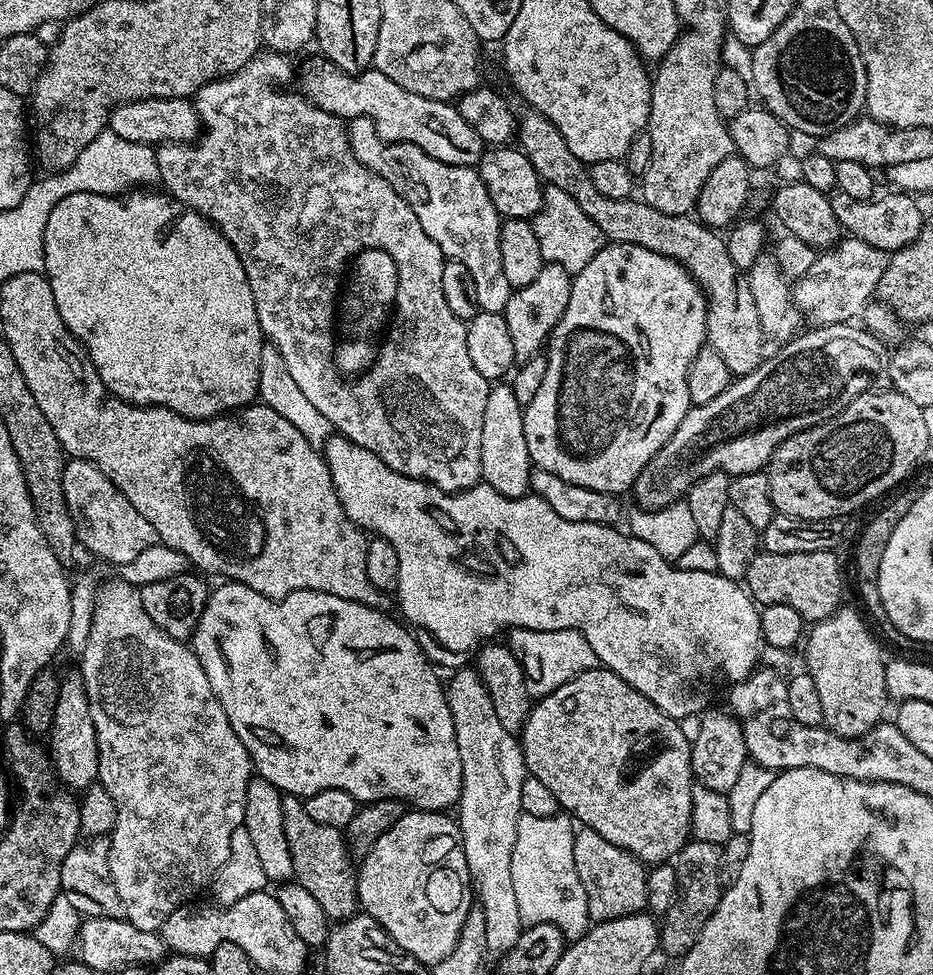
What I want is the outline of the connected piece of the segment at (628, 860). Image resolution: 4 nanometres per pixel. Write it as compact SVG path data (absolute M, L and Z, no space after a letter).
M581 827L576 832L574 866L578 870L578 878L582 878L582 890L586 890L586 910L589 921L601 924L614 918L634 916L647 909L648 874L645 865L622 846L614 846L614 842L606 842L602 834L586 827Z

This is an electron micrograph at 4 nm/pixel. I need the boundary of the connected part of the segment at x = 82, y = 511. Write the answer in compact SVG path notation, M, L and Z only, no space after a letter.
M72 458L65 463L62 494L66 494L66 506L76 527L79 547L93 552L98 559L123 566L134 562L142 550L158 543L154 526L150 526L150 522L130 506L114 482L110 482L110 478L88 460Z

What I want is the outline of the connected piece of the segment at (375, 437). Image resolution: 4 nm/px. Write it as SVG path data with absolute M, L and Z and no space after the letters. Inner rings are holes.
M264 50L231 76L221 76L220 79L211 80L206 86L198 89L194 103L196 113L199 114L202 121L199 142L161 144L156 148L156 161L160 171L159 183L165 184L163 187L166 189L167 195L182 201L188 208L193 208L198 214L211 220L216 229L230 242L230 246L234 246L234 250L246 270L250 290L254 294L254 306L258 310L261 333L266 337L267 343L273 344L278 350L278 354L282 354L282 358L290 370L290 375L294 377L295 384L300 387L302 394L306 394L306 399L332 423L333 429L350 442L370 450L370 454L378 454L378 458L382 458L382 462L386 462L386 466L390 466L390 470L394 470L398 474L409 476L415 480L425 480L428 484L438 486L443 492L465 492L475 484L481 483L482 480L480 474L482 413L486 411L486 398L490 382L486 378L482 378L482 374L478 374L478 370L474 370L474 362L470 362L470 353L466 350L467 323L458 319L454 310L450 310L450 305L446 303L446 294L442 294L442 270L446 257L442 254L438 242L434 242L434 238L430 238L430 234L426 234L426 230L422 230L422 222L418 222L418 214L414 214L414 210L402 198L402 194L398 194L398 190L394 190L394 186L390 186L390 182L386 182L386 178L374 174L374 170L362 166L362 162L358 162L358 158L354 158L354 150L348 141L345 121L341 120L339 116L314 106L307 96L299 91L296 91L297 93L276 92L275 84L280 84L288 79L292 72L292 64L288 60L291 59L287 55ZM392 246L404 246L404 248L400 248L402 250L400 256L406 256L406 250L408 250L406 246L410 246L410 254L408 254L410 262L414 258L422 262L422 272L416 272L416 294L418 296L410 298L412 306L408 310L408 318L414 318L412 348L406 348L406 344L404 344L406 338L396 338L392 344L381 343L376 354L376 361L370 365L368 371L359 373L358 378L353 379L356 380L353 384L344 384L345 377L338 371L334 359L338 336L332 333L332 320L334 324L338 316L338 293L332 289L332 256L346 258L346 254L350 254L350 259L355 261L357 254L368 248L386 250L386 254L390 254L392 250L398 250ZM422 276L426 278L424 284L420 284L420 280L418 280Z

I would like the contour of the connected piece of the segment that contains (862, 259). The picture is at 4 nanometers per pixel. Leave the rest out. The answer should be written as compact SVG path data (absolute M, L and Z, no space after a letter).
M841 239L831 250L821 251L814 266L795 281L792 301L801 317L812 326L855 321L877 295L876 287L887 268L888 259L880 248L867 245L863 240Z

